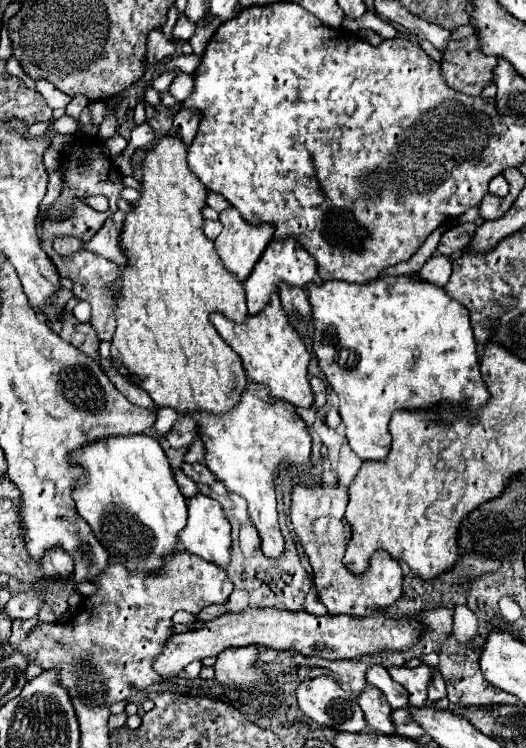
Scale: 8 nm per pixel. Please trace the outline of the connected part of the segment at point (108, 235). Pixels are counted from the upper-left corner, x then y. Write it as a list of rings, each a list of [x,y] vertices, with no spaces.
[[[114,212],[114,216],[110,216],[104,226],[100,228],[100,232],[90,238],[90,244],[86,244],[86,248],[90,248],[92,252],[98,252],[100,256],[108,256],[110,260],[118,262],[122,268],[128,264],[128,256],[120,246],[120,234],[124,228],[124,212]]]

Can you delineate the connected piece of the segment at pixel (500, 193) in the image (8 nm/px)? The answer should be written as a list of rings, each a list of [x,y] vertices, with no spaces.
[[[502,174],[489,183],[489,193],[498,197],[504,197],[509,193],[509,184]]]

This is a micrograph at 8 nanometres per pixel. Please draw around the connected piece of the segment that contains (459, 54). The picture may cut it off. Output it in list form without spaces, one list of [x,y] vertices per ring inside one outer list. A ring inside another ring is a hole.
[[[470,36],[454,40],[450,52],[442,54],[442,76],[450,88],[479,96],[486,84],[494,82],[496,64],[498,56],[484,54],[480,50],[480,38]]]

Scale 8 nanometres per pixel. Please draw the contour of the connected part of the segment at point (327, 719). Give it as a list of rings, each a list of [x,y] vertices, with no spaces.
[[[318,676],[318,678],[302,682],[296,690],[296,698],[298,698],[298,706],[302,708],[302,712],[310,720],[322,726],[330,726],[338,732],[362,732],[366,728],[366,720],[358,706],[358,700],[352,694],[344,692],[342,686],[330,676]]]

